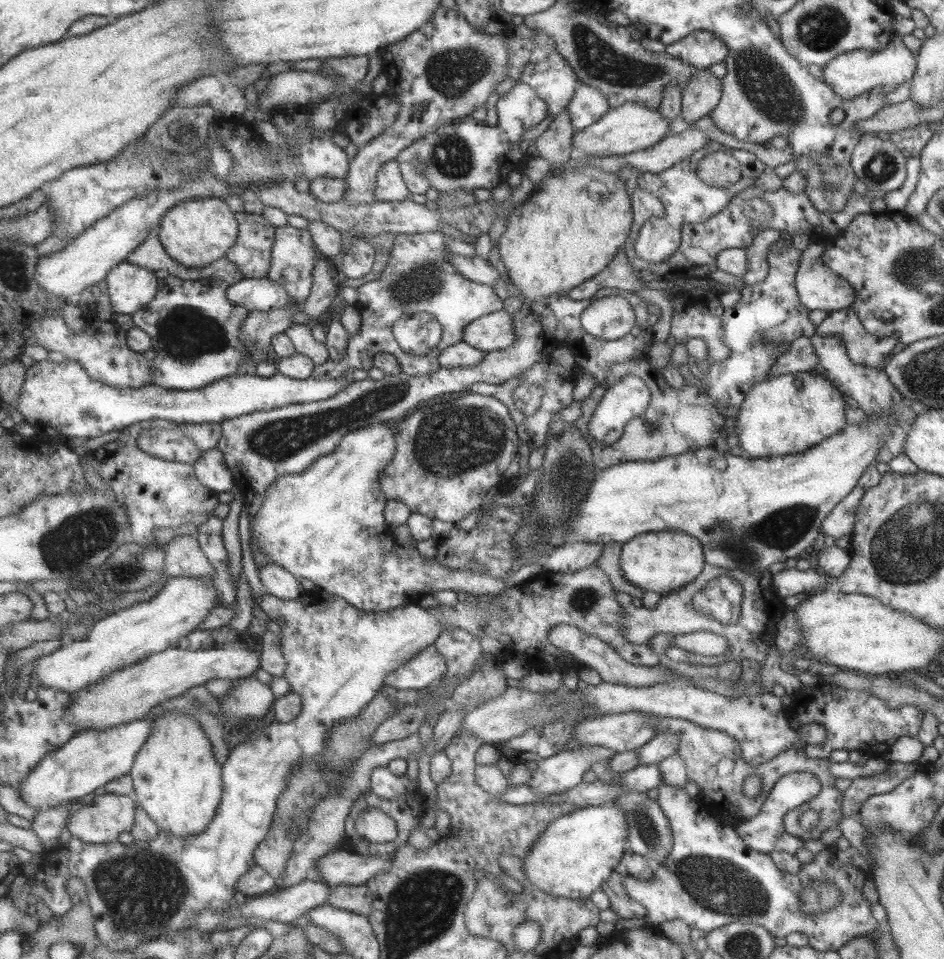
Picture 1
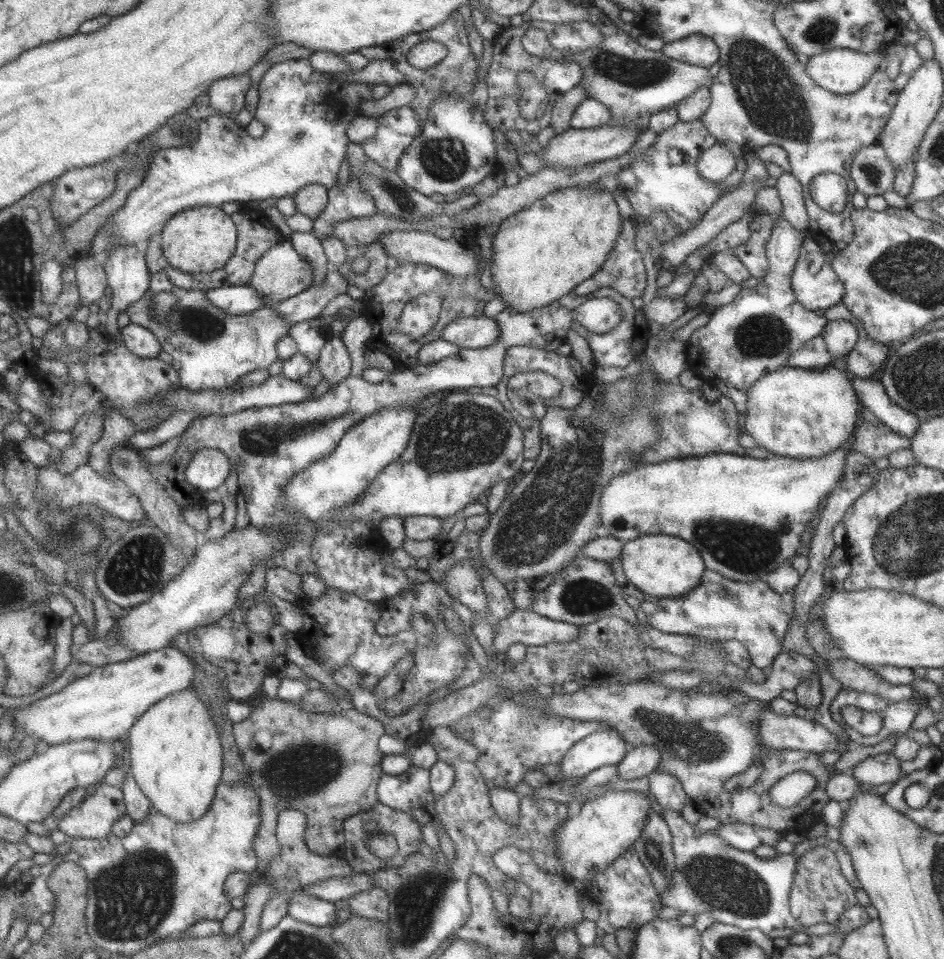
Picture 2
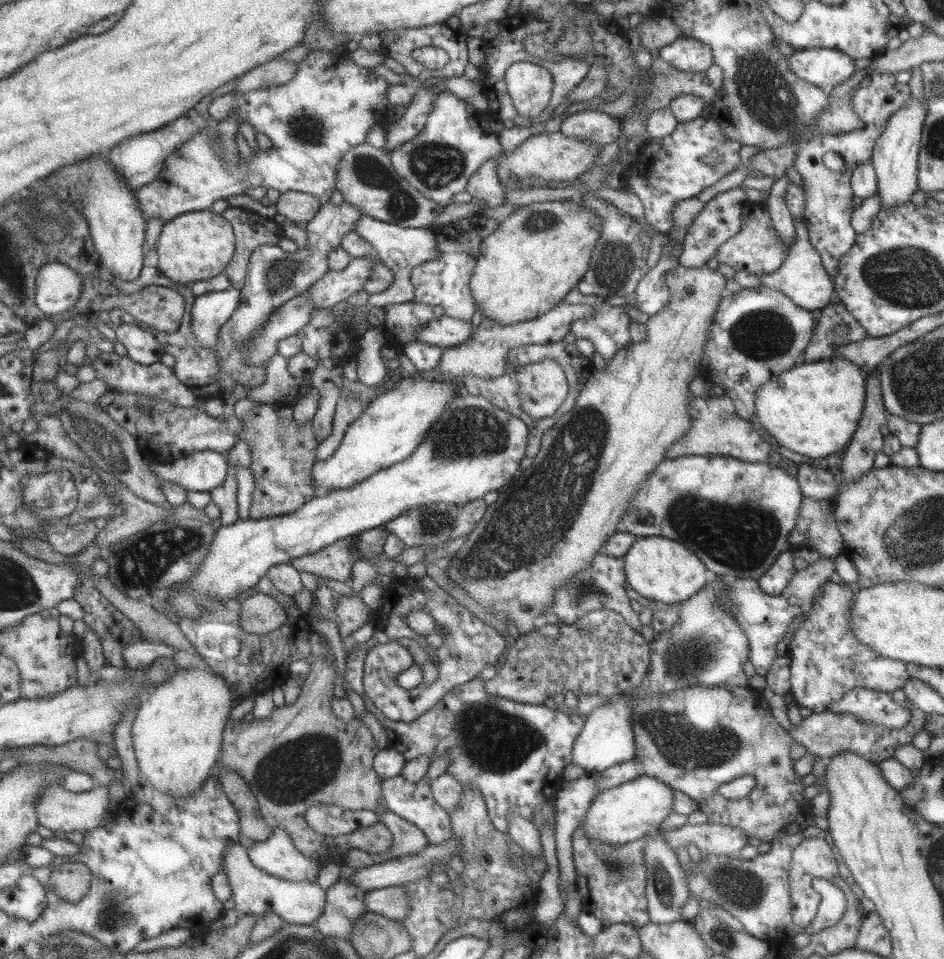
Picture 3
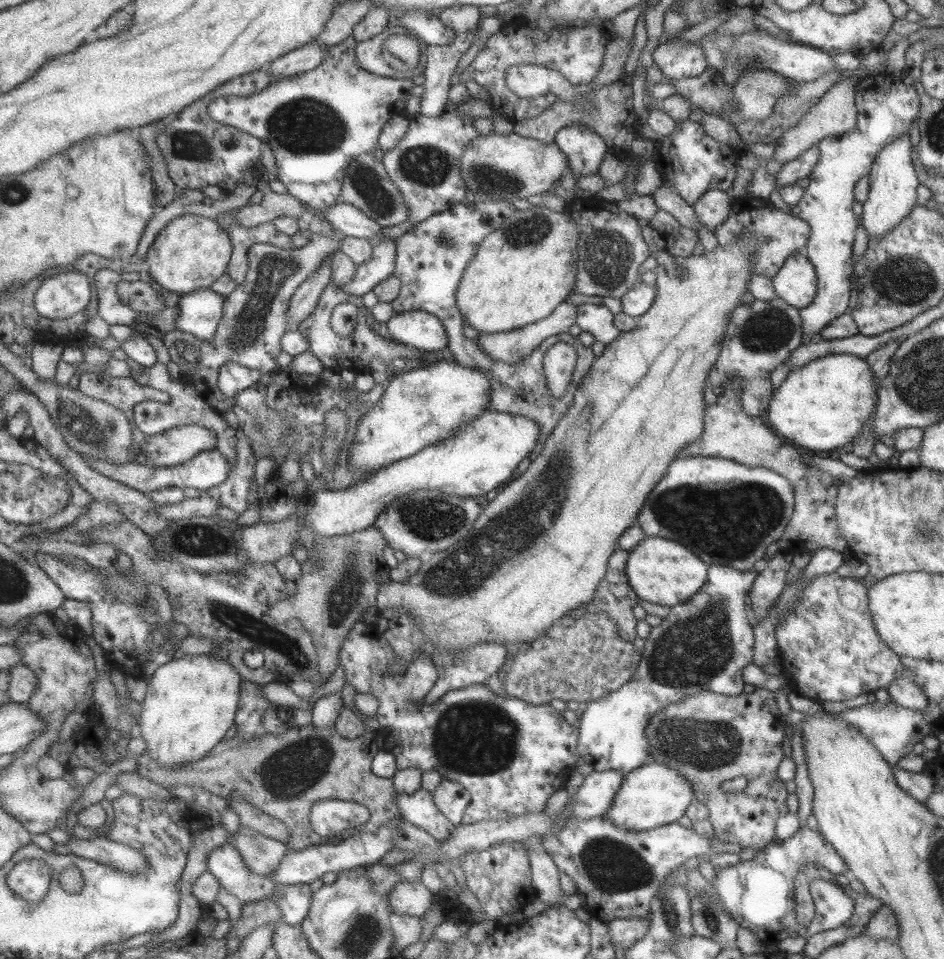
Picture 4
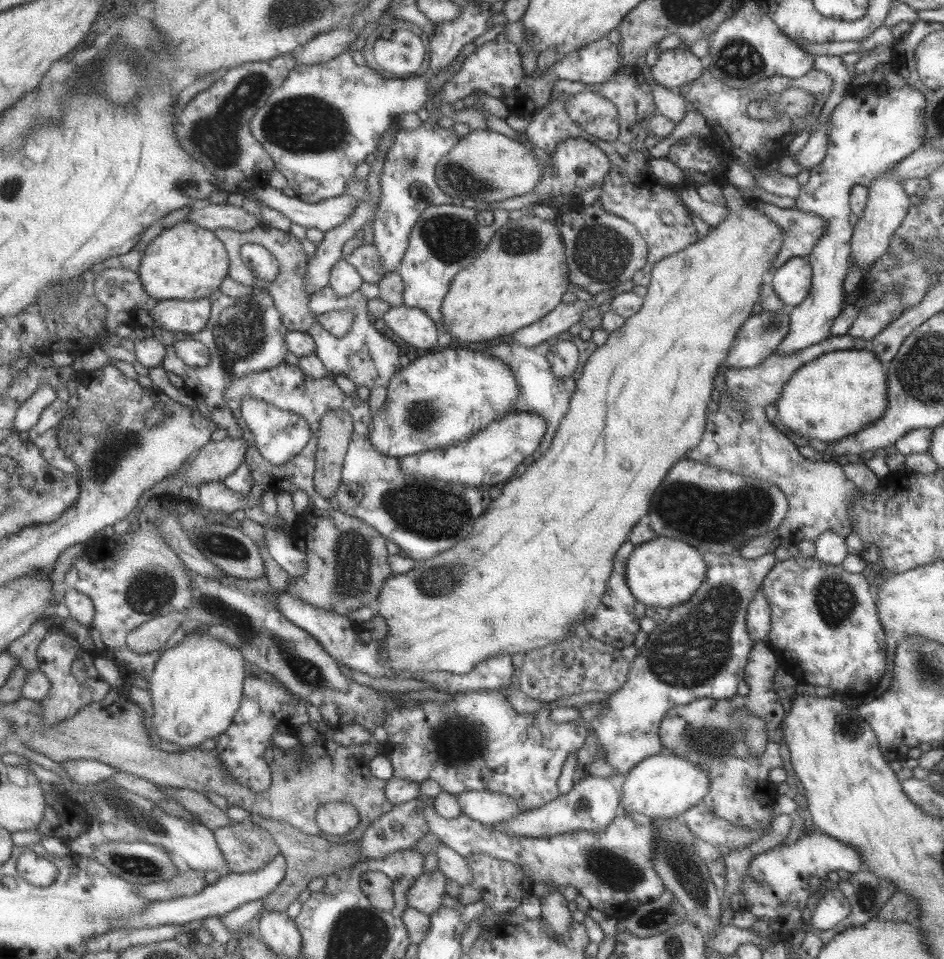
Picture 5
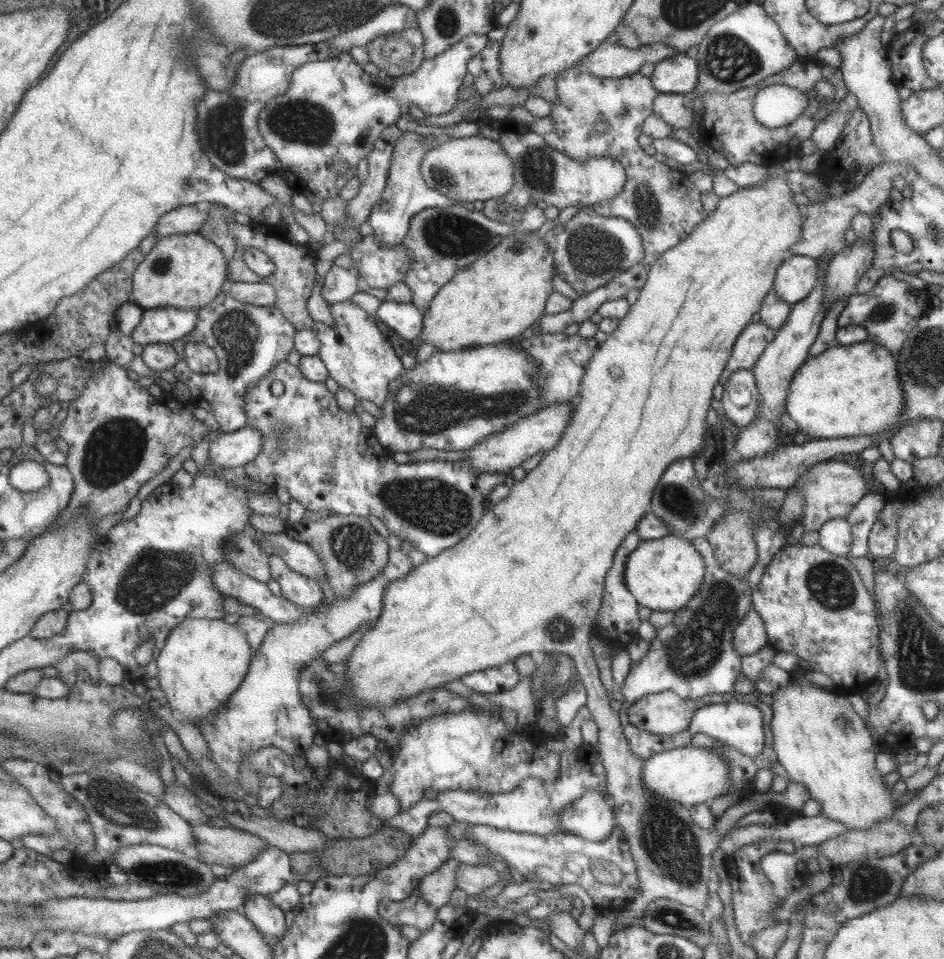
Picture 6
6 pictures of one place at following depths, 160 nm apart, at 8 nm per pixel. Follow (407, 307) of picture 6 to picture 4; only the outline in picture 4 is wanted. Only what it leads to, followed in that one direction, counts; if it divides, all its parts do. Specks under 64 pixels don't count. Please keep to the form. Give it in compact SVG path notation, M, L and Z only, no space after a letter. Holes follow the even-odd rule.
M417 309L394 313L386 327L388 338L413 350L439 351L447 345L446 333L437 317Z

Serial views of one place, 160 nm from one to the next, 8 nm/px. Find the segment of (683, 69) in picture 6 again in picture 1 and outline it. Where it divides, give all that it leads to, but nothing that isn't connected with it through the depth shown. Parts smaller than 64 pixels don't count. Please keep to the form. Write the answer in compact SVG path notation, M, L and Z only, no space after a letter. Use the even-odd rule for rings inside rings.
M706 30L690 32L681 40L665 45L664 51L670 57L679 59L696 69L705 69L711 64L723 62L728 56L725 43Z

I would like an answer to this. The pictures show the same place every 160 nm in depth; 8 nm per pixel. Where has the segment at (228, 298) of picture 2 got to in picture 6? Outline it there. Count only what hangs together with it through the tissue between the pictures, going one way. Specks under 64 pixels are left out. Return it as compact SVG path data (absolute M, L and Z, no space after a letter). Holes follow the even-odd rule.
M175 306L146 310L131 336L134 343L144 347L157 342L176 345L177 340L195 330L198 322L198 310L181 310Z

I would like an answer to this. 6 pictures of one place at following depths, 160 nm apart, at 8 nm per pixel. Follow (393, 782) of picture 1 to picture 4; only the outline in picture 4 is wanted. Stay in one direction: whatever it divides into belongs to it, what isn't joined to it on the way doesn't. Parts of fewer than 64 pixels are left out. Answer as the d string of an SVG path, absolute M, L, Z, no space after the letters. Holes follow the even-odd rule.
M421 787L409 794L397 794L396 805L406 822L424 830L439 843L455 831L456 826L435 806L432 794Z

